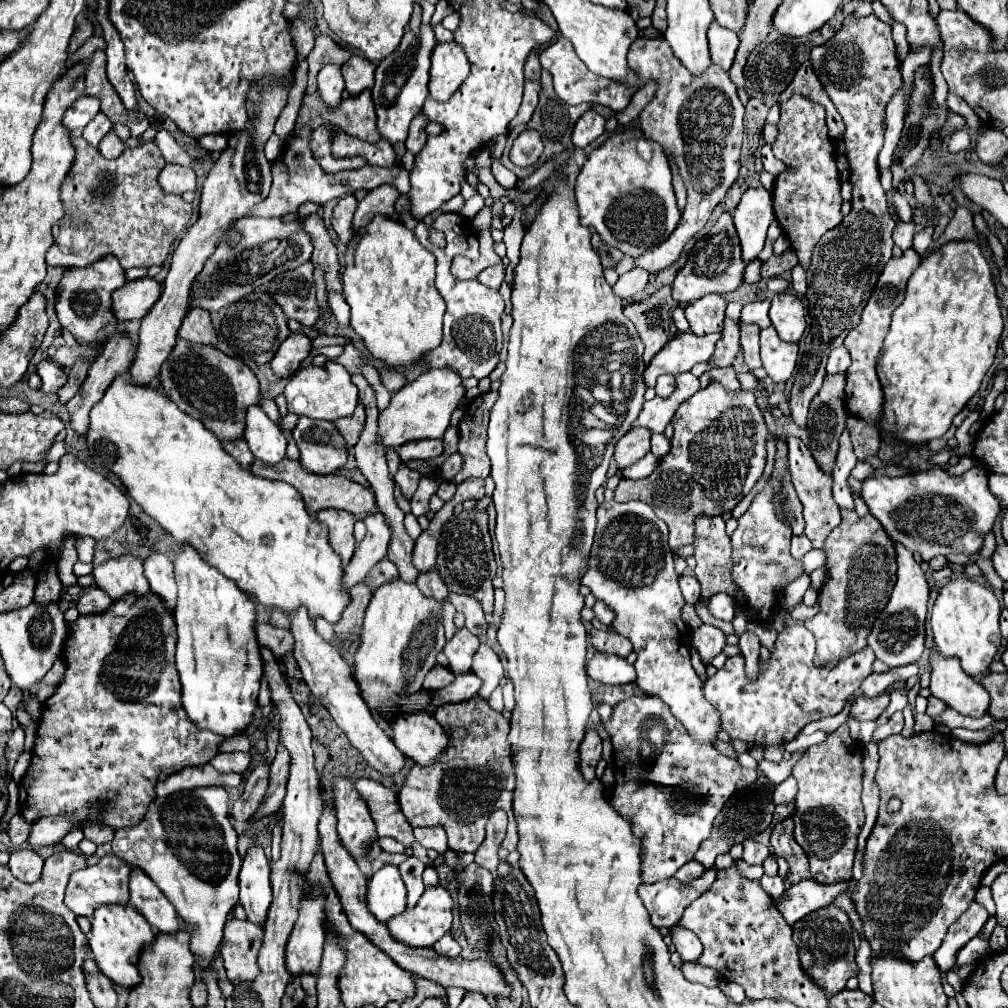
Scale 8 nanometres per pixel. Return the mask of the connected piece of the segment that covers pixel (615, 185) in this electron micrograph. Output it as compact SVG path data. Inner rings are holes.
M631 130L619 132L617 136L609 136L605 140L605 144L601 144L595 152L591 152L591 156L587 158L587 162L575 182L575 198L579 204L581 224L593 228L601 236L603 244L619 248L623 254L627 254L631 258L637 258L637 256L645 254L647 250L659 246L675 230L675 226L681 220L681 210L677 208L675 192L671 186L671 170L669 170L667 156L665 156L663 148L652 140L649 140L652 146L651 158L645 160L639 156L637 141L643 138L647 139L640 135L637 136L637 132L631 132ZM627 242L647 242L647 250L639 250L639 246L627 246Z

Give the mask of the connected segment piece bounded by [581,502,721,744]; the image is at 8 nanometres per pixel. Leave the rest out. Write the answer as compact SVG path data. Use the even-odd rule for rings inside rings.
M603 502L597 508L597 532L593 550L589 556L589 570L581 578L585 586L589 586L591 594L597 600L603 600L609 608L613 608L619 614L619 624L613 624L613 630L623 634L631 644L637 658L635 670L637 670L637 686L649 694L661 698L669 708L671 714L687 728L689 736L697 742L709 742L713 744L717 740L717 732L721 730L719 722L719 710L711 706L703 698L703 678L693 670L689 660L689 648L691 648L691 630L687 632L685 622L681 620L681 608L685 604L679 584L677 584L677 572L673 568L673 552L667 544L667 524L657 518L657 514L647 506L645 502ZM647 574L655 574L655 582L651 586L639 586L639 580Z

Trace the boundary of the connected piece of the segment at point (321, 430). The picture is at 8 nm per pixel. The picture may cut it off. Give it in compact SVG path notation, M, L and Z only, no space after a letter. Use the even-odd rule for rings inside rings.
M299 418L293 440L301 452L301 466L315 474L333 474L347 462L347 448L335 424Z

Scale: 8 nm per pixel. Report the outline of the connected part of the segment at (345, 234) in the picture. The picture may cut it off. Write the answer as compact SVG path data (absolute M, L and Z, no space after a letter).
M347 194L343 196L335 210L333 210L333 228L339 236L339 240L343 244L347 244L351 238L353 238L353 230L351 230L351 220L353 220L353 212L357 208L357 200L353 194Z

